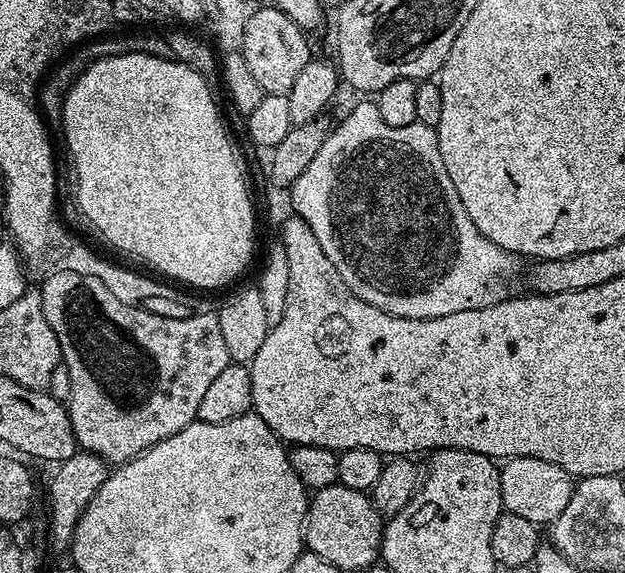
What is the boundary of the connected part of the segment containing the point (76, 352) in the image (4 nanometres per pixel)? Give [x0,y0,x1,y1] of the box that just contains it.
[40,271,231,463]

